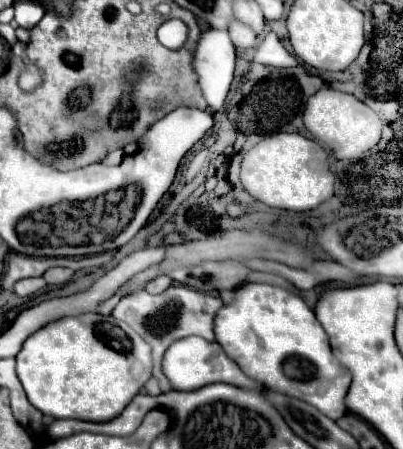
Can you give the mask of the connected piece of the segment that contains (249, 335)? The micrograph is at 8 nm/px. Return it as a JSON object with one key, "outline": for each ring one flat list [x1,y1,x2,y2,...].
{"outline":[[244,283,236,289,234,301,218,311,214,331,216,341,248,377,314,405,334,421,346,415,344,399,352,375,332,355,326,331,302,297,266,283]]}

